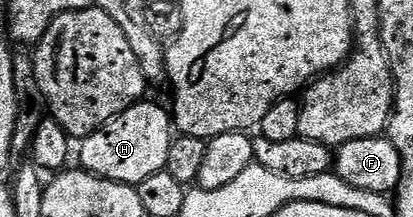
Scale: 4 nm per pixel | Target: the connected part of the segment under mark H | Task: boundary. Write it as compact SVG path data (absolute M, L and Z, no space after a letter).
M142 101L95 129L86 139L80 140L81 163L84 170L116 183L136 185L147 181L151 173L165 170L167 149L175 137L175 124L170 112L157 103Z

